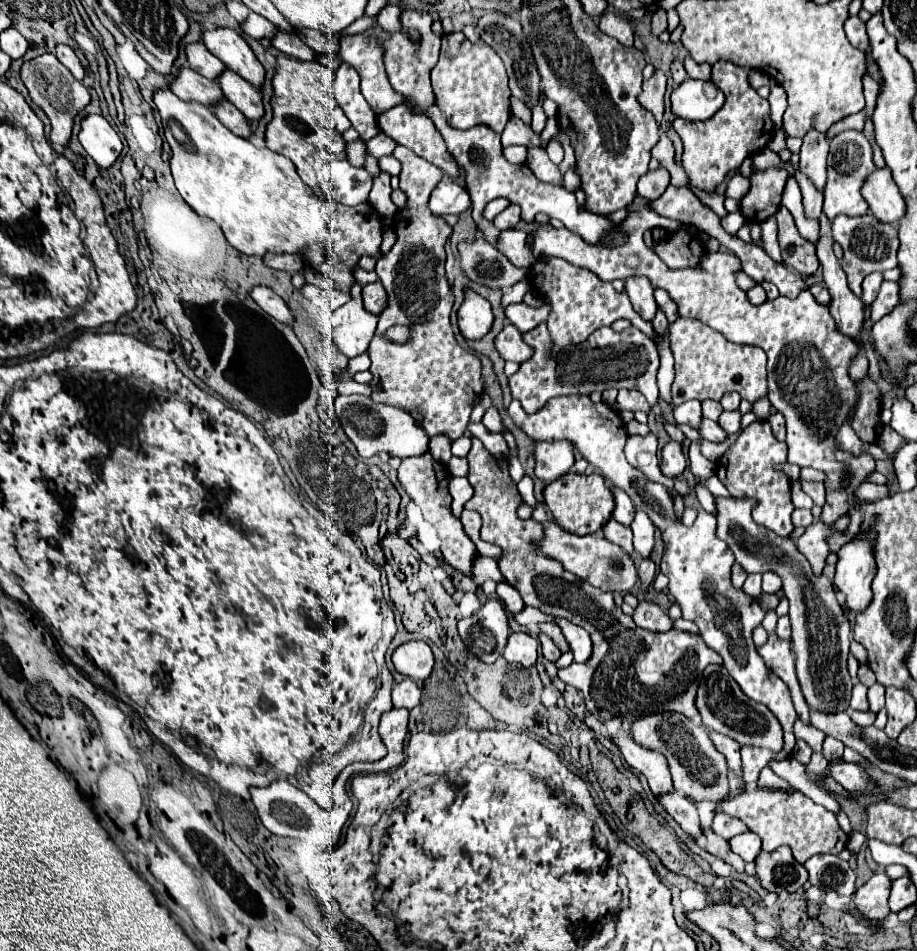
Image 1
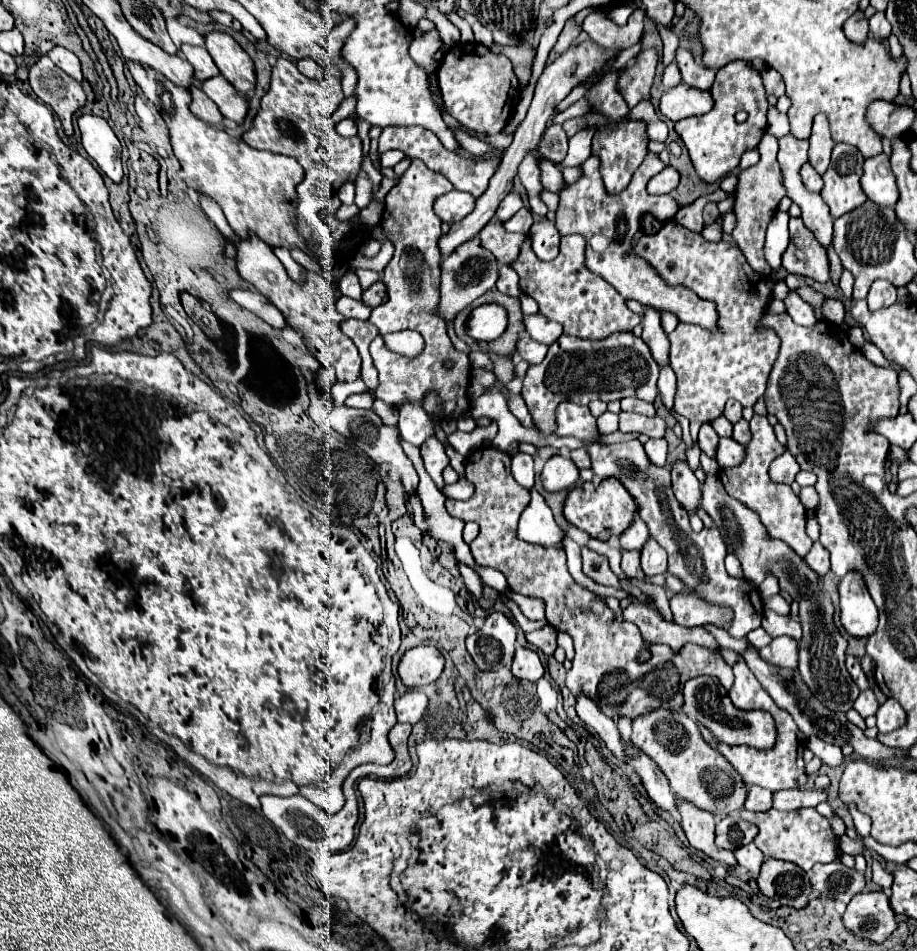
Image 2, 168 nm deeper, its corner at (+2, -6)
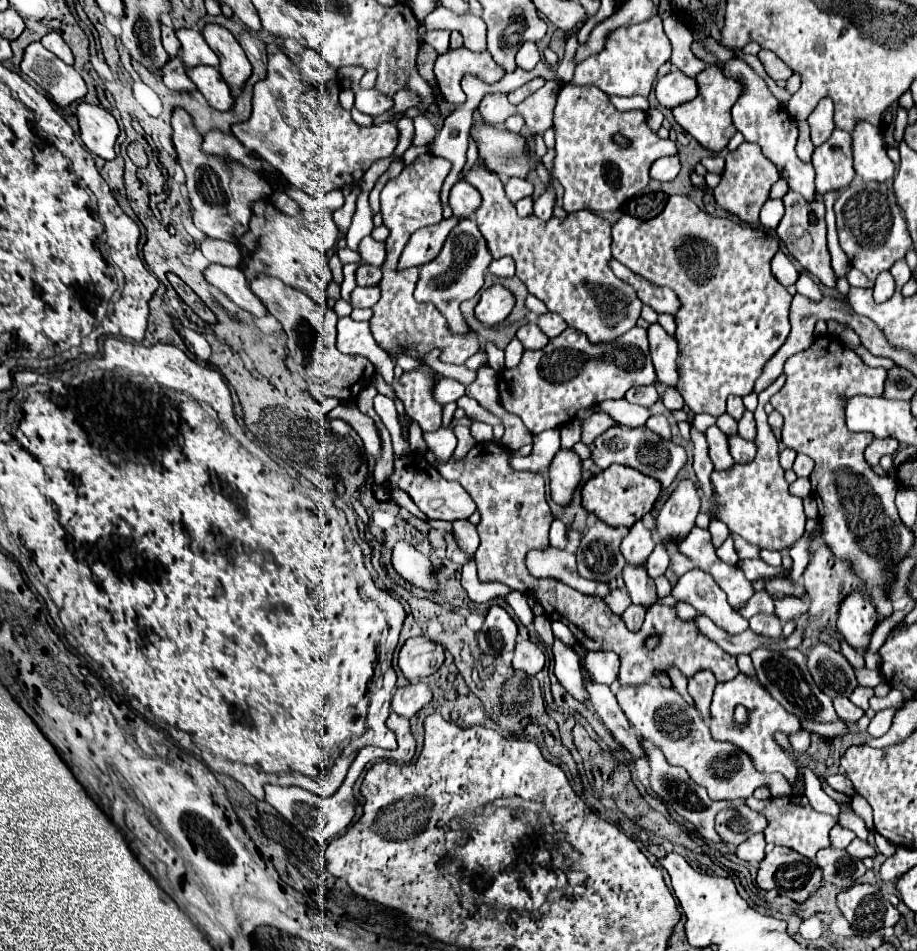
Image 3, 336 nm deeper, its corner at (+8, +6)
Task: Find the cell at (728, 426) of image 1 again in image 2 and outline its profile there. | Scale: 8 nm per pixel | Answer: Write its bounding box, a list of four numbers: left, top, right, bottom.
[732,419,750,445]

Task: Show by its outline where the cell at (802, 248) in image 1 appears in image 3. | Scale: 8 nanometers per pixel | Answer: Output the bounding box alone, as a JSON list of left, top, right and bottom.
[776,191,838,287]

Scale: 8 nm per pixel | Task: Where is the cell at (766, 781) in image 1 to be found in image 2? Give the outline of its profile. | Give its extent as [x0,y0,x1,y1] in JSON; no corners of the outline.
[773,789,826,811]

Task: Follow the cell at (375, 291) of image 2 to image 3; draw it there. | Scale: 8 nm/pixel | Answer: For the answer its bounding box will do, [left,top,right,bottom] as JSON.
[356,265,382,287]

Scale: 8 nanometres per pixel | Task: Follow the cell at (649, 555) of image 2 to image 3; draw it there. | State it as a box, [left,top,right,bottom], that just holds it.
[646,545,670,579]

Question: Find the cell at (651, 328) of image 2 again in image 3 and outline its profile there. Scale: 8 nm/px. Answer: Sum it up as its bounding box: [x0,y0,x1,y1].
[648,323,678,387]

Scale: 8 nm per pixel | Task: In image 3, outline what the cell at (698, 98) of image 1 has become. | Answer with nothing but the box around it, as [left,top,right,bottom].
[656,69,698,109]

